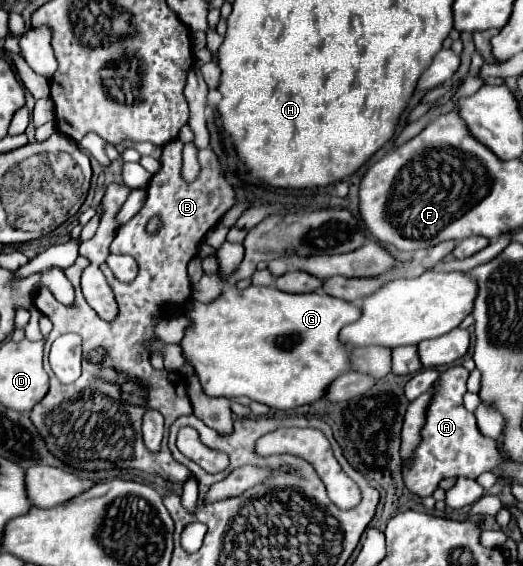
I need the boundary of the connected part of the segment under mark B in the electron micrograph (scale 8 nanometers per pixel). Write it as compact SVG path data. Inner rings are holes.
M173 140L167 146L163 146L159 158L161 168L157 174L153 174L149 182L145 206L131 218L131 222L119 226L111 242L111 250L115 250L115 254L129 254L135 258L135 262L139 264L137 278L129 284L121 284L111 274L109 266L101 264L101 272L105 274L117 298L119 316L113 322L105 322L97 316L97 312L89 304L85 304L79 286L79 276L89 266L89 260L83 256L79 256L75 264L63 270L77 294L77 306L73 310L59 304L49 292L49 288L39 288L33 298L35 308L53 322L53 330L45 340L45 370L49 374L49 392L37 404L35 408L37 414L33 412L31 418L37 430L41 430L41 436L45 438L49 450L57 458L79 470L137 468L149 474L157 474L173 484L183 484L193 476L185 466L181 466L171 456L167 448L167 436L163 438L159 452L149 452L143 444L141 432L127 432L127 430L141 430L143 414L147 410L157 410L163 414L165 432L169 432L169 426L179 416L193 412L189 396L185 392L185 378L181 374L169 374L167 370L155 370L149 362L149 350L145 344L157 338L155 322L161 318L165 306L185 306L185 302L189 302L191 282L187 278L187 264L195 256L205 232L211 226L215 226L237 202L235 190L223 178L219 160L209 148L199 150L197 154L201 166L199 176L193 182L185 182L181 178L183 168L181 148L183 148L181 140ZM153 216L159 218L161 226L155 234L149 234L147 224ZM65 332L75 332L83 338L83 374L79 376L77 382L69 386L61 384L55 378L47 358L53 340ZM107 370L113 370L111 372L113 376L109 374L107 378ZM127 384L131 384L133 388L127 388ZM99 414L101 422L105 424L109 416L115 416L115 428L109 428L115 432L99 432Z

